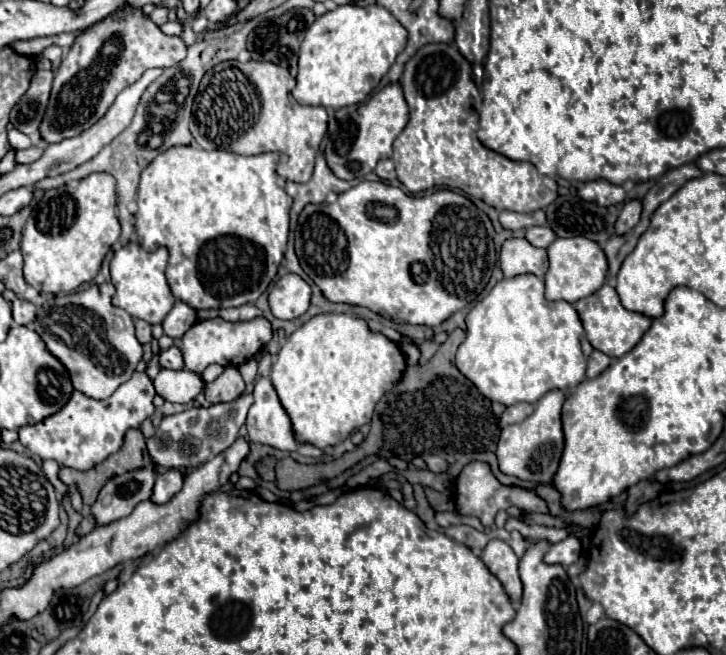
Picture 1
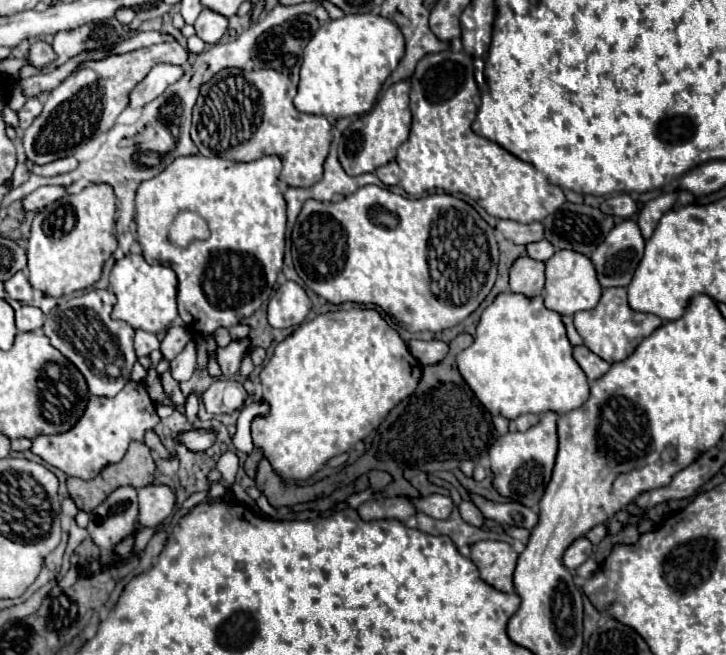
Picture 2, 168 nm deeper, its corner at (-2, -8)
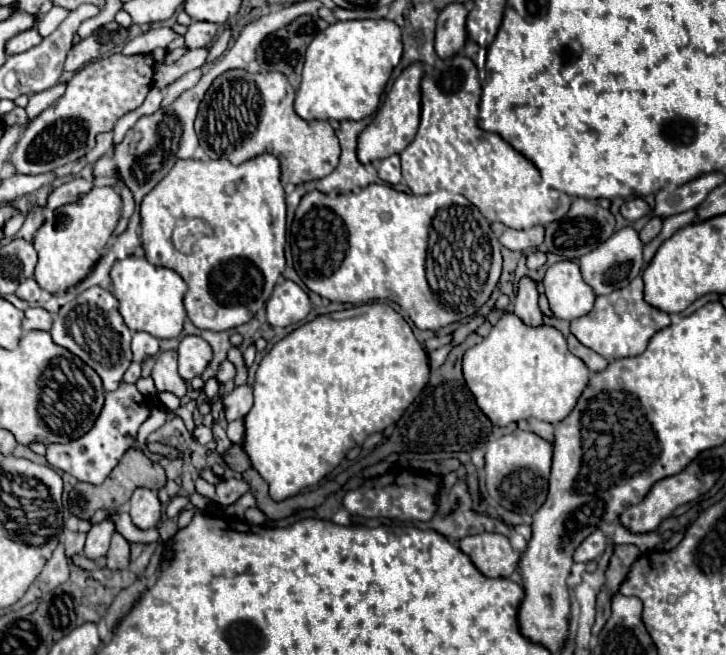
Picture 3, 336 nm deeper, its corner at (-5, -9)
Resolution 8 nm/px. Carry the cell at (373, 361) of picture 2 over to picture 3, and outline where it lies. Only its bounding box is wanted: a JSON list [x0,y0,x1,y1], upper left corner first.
[242,303,430,501]

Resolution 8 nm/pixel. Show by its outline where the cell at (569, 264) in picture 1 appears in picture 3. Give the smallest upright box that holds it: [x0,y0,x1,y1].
[544,261,594,319]

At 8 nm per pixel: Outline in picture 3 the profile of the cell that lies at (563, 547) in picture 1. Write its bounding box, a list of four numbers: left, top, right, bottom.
[574,529,608,563]

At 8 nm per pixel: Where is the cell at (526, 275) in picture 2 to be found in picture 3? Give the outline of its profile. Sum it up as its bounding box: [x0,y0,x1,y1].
[514,277,544,327]

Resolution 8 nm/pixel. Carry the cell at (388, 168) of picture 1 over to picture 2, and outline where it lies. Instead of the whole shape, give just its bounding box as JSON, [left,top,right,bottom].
[377,162,399,186]

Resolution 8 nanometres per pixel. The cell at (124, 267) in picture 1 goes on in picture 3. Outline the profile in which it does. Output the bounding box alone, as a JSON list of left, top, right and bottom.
[110,257,188,339]

